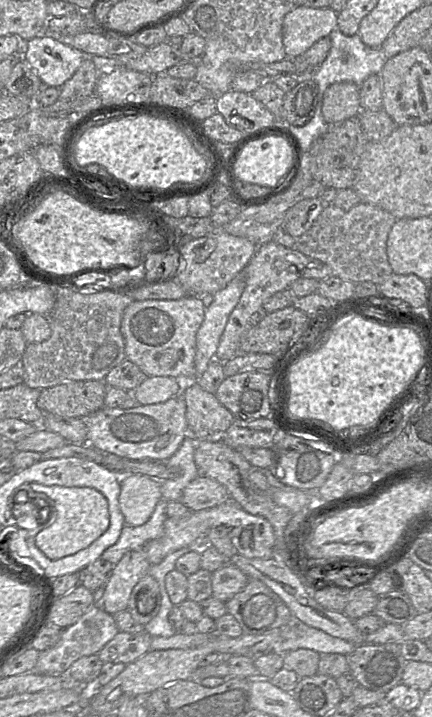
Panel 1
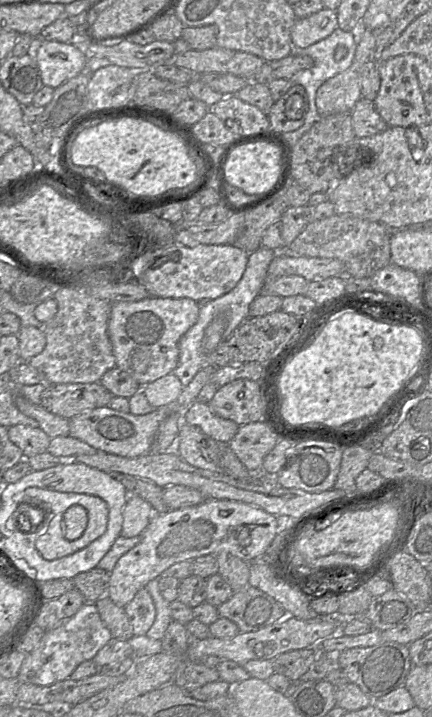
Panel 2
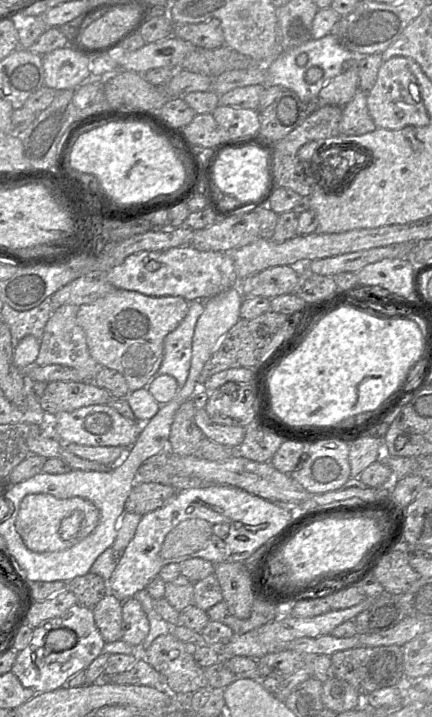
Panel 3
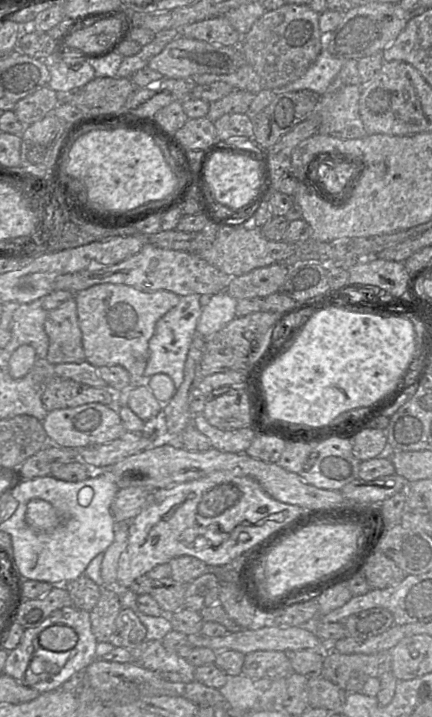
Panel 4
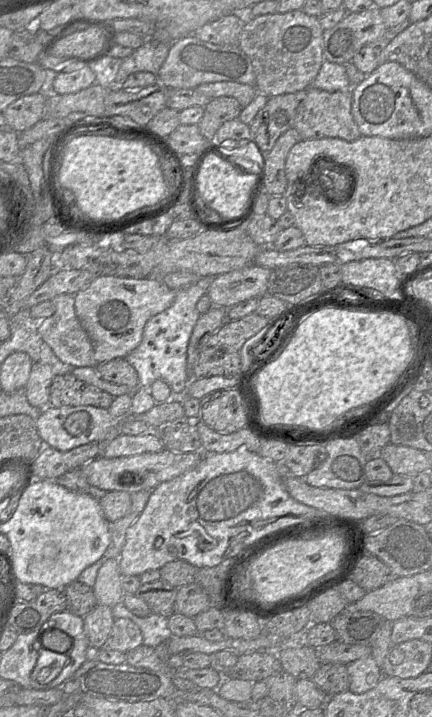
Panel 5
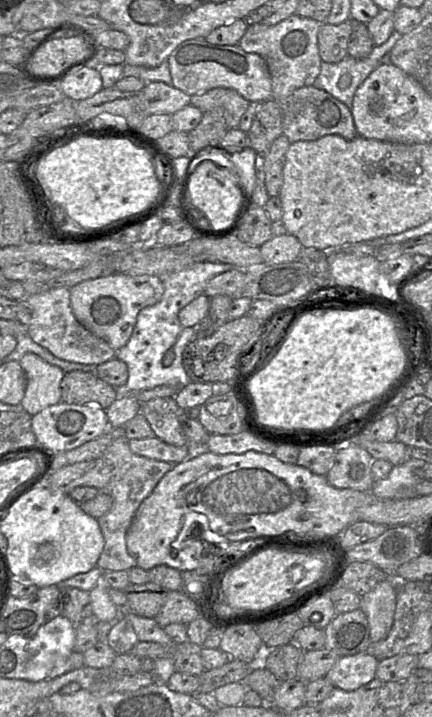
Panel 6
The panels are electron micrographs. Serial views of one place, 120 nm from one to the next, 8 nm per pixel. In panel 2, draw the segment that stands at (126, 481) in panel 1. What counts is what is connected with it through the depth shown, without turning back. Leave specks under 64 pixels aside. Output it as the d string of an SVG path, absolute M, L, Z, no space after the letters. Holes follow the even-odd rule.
M130 495L123 508L123 525L121 536L133 538L140 536L147 528L153 517L152 506L137 495Z

